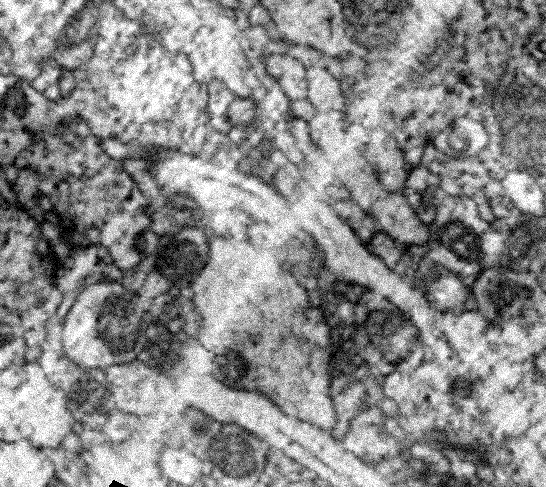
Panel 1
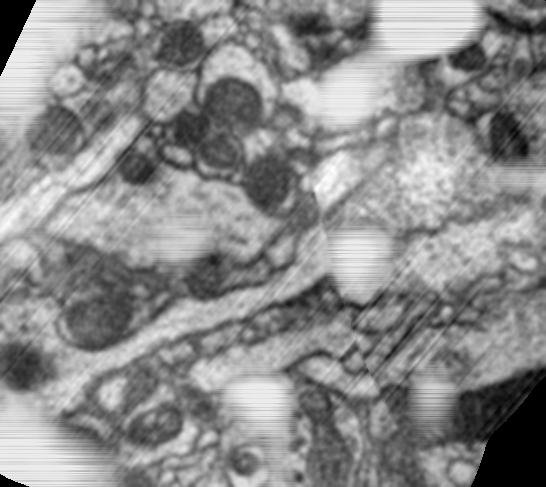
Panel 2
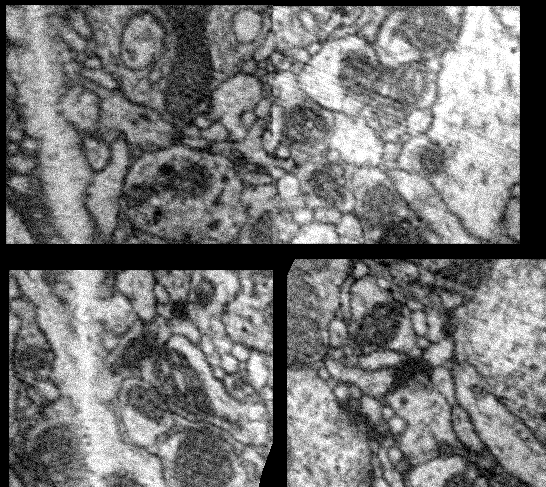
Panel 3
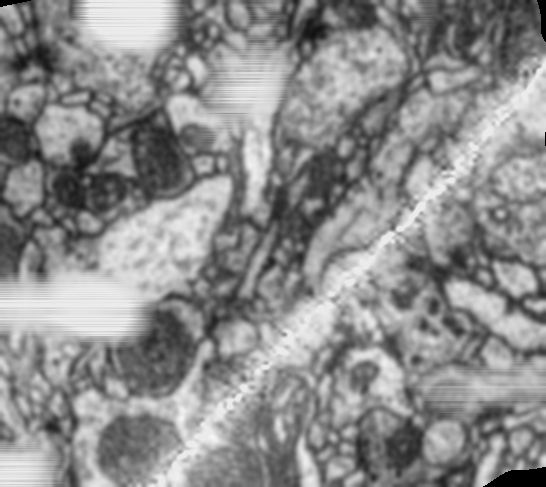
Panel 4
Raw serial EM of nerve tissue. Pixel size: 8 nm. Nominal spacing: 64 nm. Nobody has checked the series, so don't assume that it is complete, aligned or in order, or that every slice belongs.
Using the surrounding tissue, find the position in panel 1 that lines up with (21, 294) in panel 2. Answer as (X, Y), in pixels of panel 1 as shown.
(396, 418)

